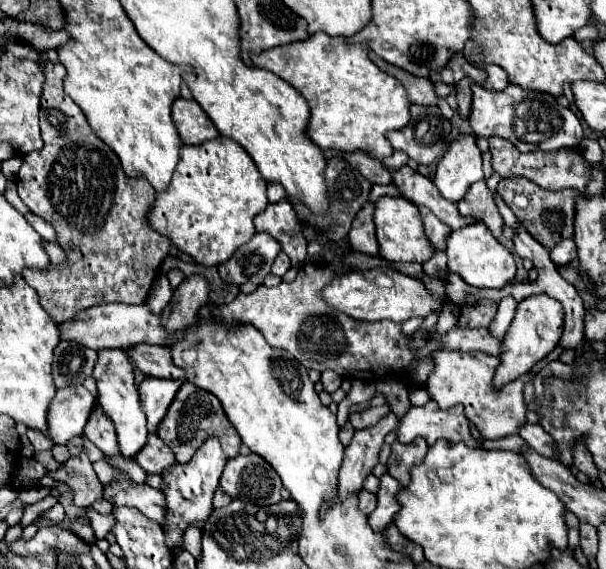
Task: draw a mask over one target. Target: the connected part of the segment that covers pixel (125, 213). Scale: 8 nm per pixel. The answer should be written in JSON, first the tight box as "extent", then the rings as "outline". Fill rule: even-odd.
{"extent":[16,61,170,323],"outline":[[[50,61],[40,63],[46,77],[40,99],[40,131],[44,147],[24,157],[16,185],[18,195],[26,207],[54,227],[58,245],[66,253],[66,263],[50,265],[46,271],[26,269],[22,271],[22,277],[32,289],[36,289],[44,311],[56,323],[64,323],[76,317],[78,311],[102,303],[146,303],[146,295],[152,287],[152,279],[156,277],[156,269],[164,257],[168,257],[170,247],[170,239],[152,231],[144,219],[156,191],[150,187],[150,183],[146,183],[146,179],[126,177],[116,153],[94,135],[82,109],[62,89],[62,81],[66,77],[64,65]]]}

